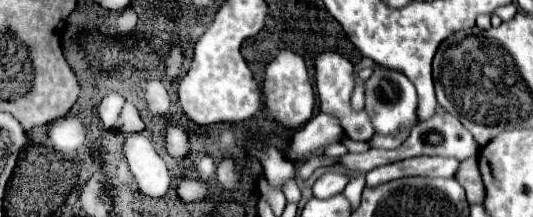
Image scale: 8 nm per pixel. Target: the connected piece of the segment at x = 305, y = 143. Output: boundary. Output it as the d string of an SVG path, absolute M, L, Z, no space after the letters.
M330 113L314 115L302 129L294 133L288 159L298 165L314 151L324 151L324 147L342 137L342 125Z

